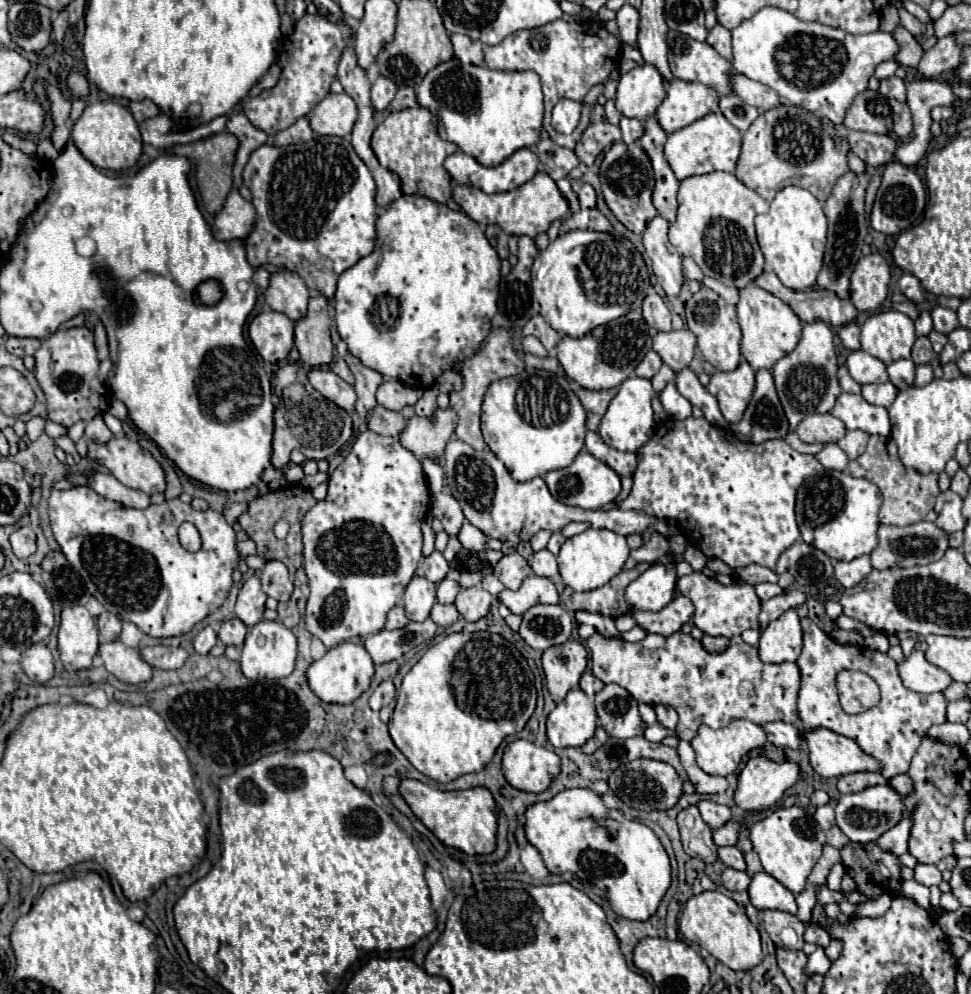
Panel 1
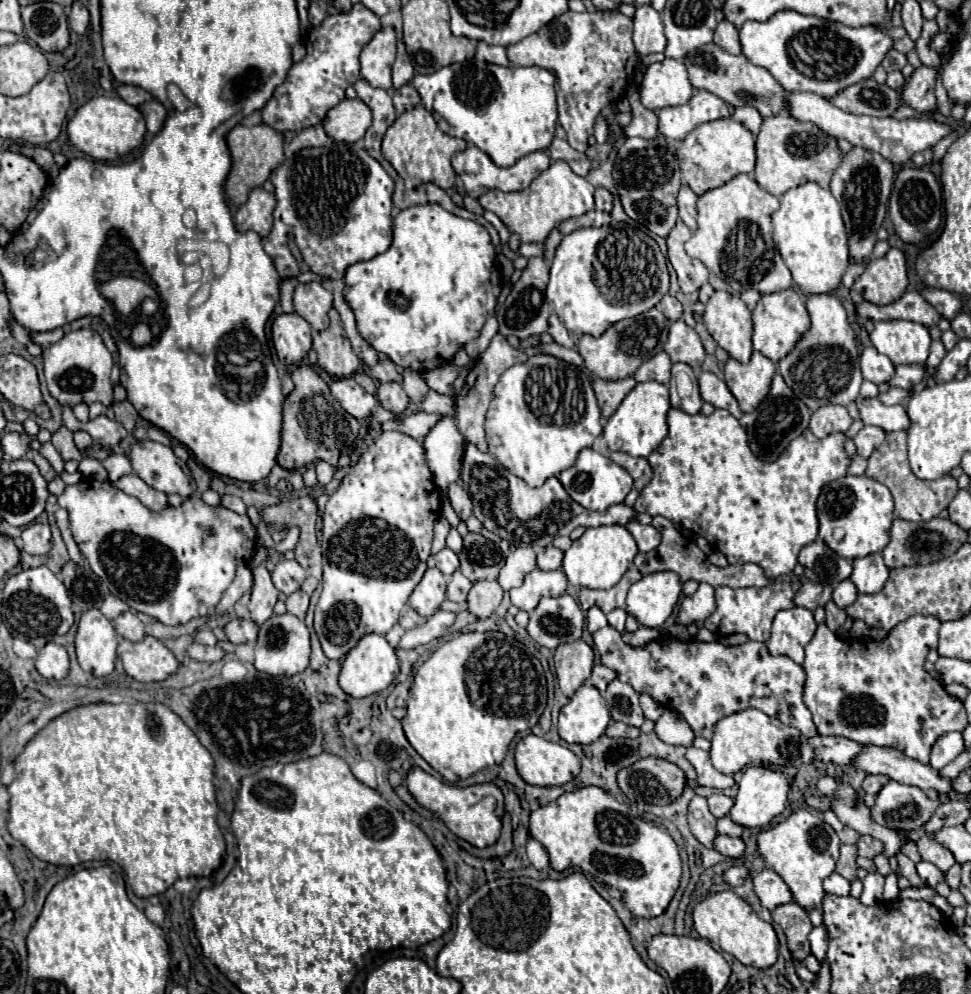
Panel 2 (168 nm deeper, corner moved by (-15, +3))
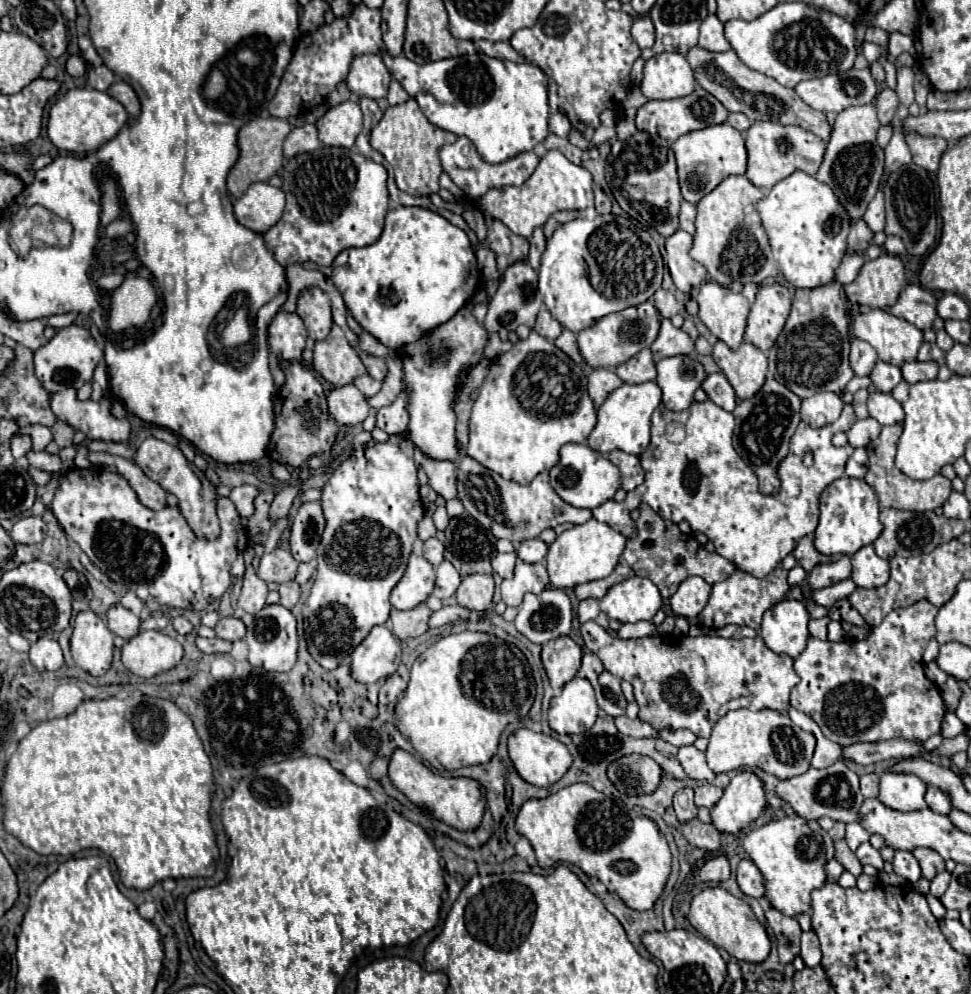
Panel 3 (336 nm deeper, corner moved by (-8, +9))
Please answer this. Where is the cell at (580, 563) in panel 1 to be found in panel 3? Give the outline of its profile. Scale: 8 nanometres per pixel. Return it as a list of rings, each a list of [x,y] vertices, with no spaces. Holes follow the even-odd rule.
[[[591,518],[585,524],[573,526],[571,530],[565,530],[557,540],[549,546],[547,552],[547,570],[549,570],[549,580],[555,588],[573,588],[583,582],[591,580],[601,580],[607,578],[613,568],[617,566],[623,550],[625,550],[627,538],[613,530],[609,524],[603,524],[595,518]]]

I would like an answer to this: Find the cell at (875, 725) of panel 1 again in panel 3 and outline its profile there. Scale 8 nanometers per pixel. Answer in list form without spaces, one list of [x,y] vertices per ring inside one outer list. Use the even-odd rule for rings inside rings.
[[[921,600],[913,606],[889,612],[865,640],[829,642],[811,636],[807,640],[807,648],[795,660],[799,684],[791,690],[791,706],[811,716],[819,724],[825,738],[837,742],[839,746],[853,742],[879,742],[889,738],[903,738],[923,744],[929,736],[941,730],[941,720],[947,712],[939,688],[923,674],[923,650],[935,636],[935,616],[937,608],[931,602]]]

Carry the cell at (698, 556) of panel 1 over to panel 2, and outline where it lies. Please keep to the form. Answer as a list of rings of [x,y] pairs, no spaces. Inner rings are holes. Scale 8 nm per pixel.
[[[700,584],[692,596],[688,596],[680,602],[680,612],[678,612],[676,622],[684,624],[684,626],[688,626],[692,622],[700,624],[714,612],[714,608],[716,608],[714,588],[710,584]]]

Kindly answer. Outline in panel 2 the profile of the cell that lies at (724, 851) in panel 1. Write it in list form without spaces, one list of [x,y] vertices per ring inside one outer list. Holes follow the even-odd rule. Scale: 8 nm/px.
[[[718,834],[716,840],[714,840],[714,850],[718,850],[722,856],[738,858],[744,852],[744,842],[740,838],[734,838],[734,836]]]

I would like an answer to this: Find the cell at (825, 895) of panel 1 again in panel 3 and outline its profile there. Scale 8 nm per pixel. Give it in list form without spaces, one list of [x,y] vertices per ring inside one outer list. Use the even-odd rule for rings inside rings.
[[[829,860],[825,866],[825,874],[827,874],[827,882],[837,882],[839,876],[843,872],[843,866],[837,860]]]

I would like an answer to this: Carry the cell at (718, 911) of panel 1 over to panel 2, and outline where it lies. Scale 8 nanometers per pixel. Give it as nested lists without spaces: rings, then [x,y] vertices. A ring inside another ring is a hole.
[[[716,892],[708,898],[704,898],[692,912],[694,928],[696,932],[718,944],[724,952],[732,954],[736,960],[740,960],[746,966],[754,968],[770,968],[776,962],[778,956],[778,938],[774,928],[758,918],[758,914],[750,908],[748,902],[738,898],[734,892]]]

